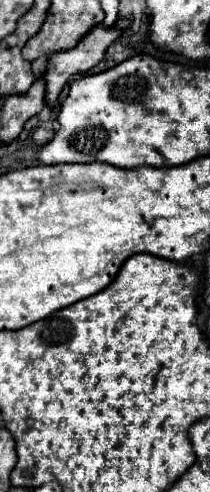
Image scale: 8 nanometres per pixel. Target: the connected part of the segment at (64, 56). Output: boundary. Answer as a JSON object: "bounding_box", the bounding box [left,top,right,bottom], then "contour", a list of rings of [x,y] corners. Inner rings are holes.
{"bounding_box":[44,27,120,107],"contour":[[[94,27],[74,49],[60,51],[48,57],[44,81],[46,81],[46,103],[52,107],[62,91],[62,87],[70,81],[72,75],[84,73],[98,65],[104,59],[106,49],[120,37],[120,29],[116,27]]]}

